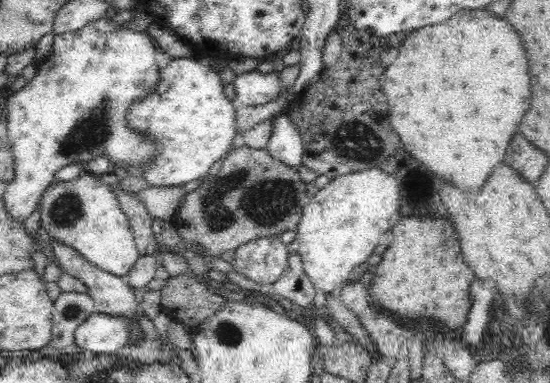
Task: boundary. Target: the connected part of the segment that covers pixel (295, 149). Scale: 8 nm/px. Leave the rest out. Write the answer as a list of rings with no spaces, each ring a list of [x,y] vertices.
[[[287,111],[272,117],[273,126],[267,151],[284,164],[298,168],[303,158],[303,140],[298,127],[292,123]]]

